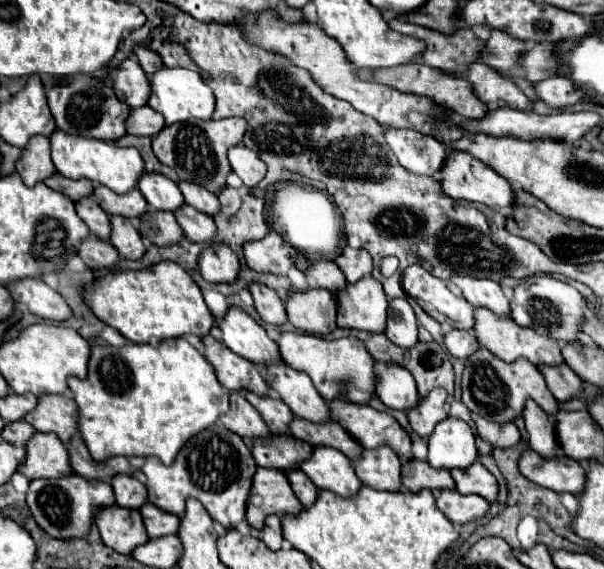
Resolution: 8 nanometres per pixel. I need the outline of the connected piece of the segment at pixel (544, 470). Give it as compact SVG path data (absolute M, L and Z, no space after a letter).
M527 449L519 461L519 471L533 483L547 487L555 493L581 495L585 489L587 473L585 467L565 455L557 459L537 457L535 451Z

